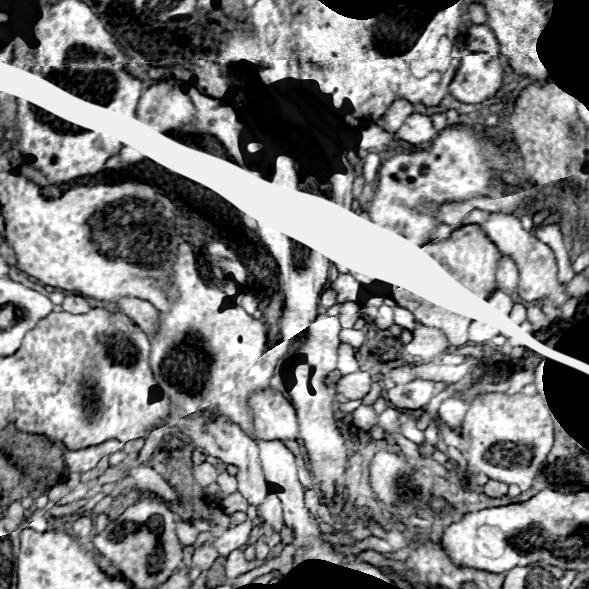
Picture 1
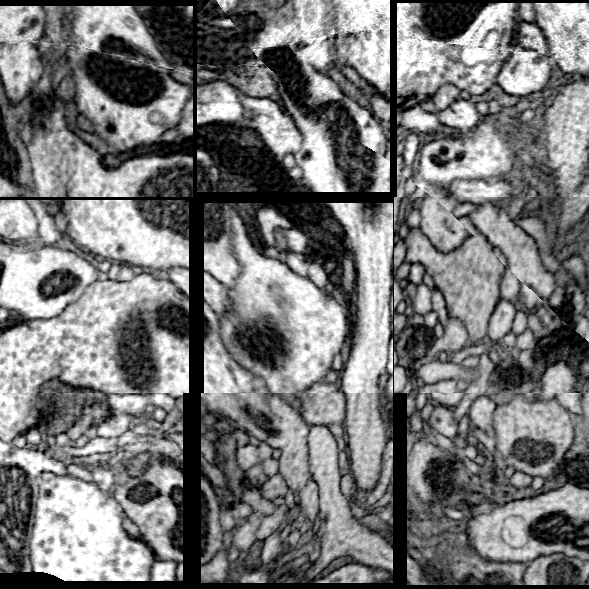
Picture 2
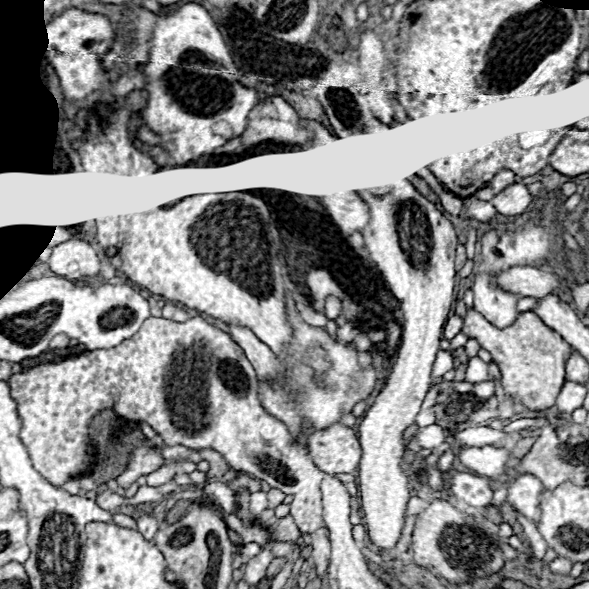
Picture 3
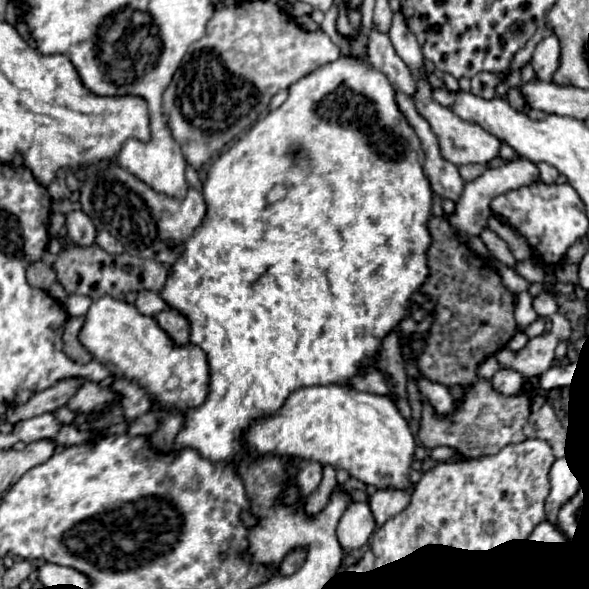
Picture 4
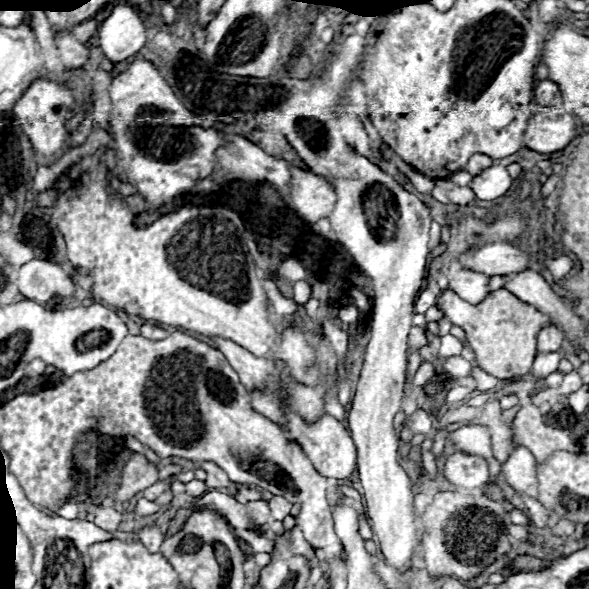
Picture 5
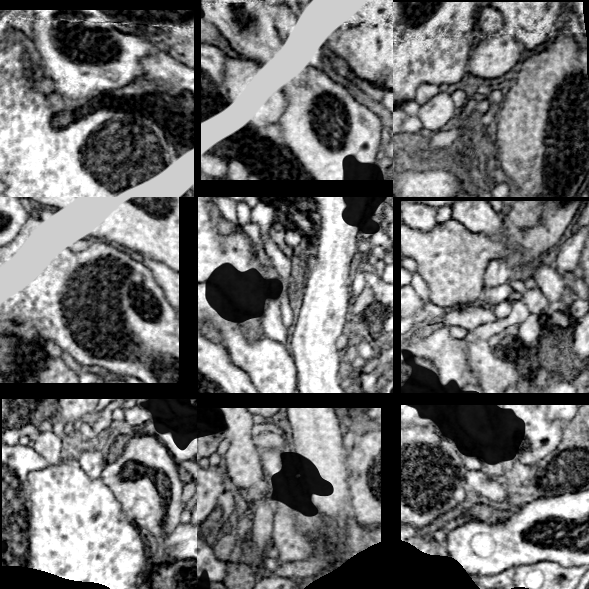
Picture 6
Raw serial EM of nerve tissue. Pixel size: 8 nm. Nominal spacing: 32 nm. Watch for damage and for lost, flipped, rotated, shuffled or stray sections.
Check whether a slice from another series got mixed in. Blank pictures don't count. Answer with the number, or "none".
4

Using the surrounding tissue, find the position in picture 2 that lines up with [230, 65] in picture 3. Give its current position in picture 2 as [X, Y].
[158, 58]

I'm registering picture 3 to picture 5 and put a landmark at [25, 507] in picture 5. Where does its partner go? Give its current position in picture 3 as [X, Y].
[29, 477]

